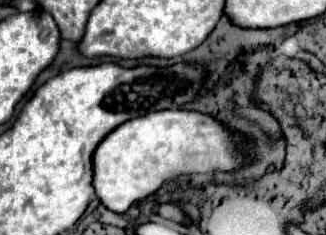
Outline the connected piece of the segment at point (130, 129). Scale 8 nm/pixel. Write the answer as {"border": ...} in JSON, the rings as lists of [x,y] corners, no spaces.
{"border":[[[162,110],[162,112],[150,112],[150,114],[144,114],[144,116],[138,116],[130,122],[124,122],[122,126],[118,126],[118,130],[114,130],[114,134],[108,134],[102,142],[102,146],[98,146],[96,154],[94,154],[94,188],[96,188],[96,196],[102,200],[102,204],[106,204],[110,210],[114,212],[126,212],[132,204],[152,196],[154,192],[158,192],[162,188],[162,184],[182,176],[182,174],[216,174],[216,172],[236,172],[236,170],[242,170],[246,166],[252,166],[254,164],[254,156],[256,156],[256,148],[254,148],[254,138],[248,136],[248,134],[242,134],[238,130],[232,130],[228,128],[224,122],[220,122],[218,118],[214,116],[208,116],[208,114],[202,114],[202,112],[194,112],[194,110]]]}

